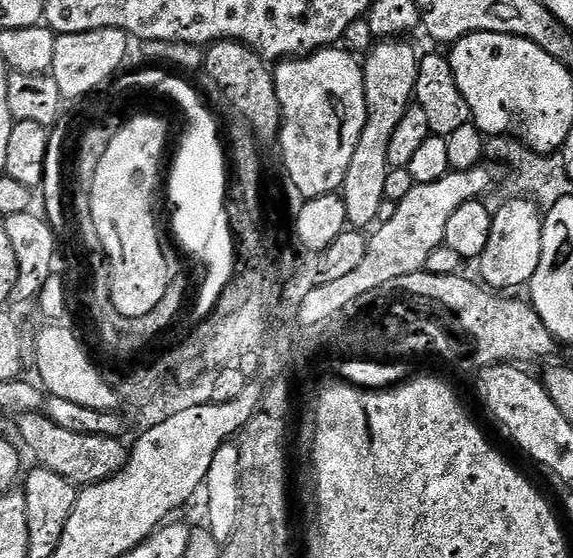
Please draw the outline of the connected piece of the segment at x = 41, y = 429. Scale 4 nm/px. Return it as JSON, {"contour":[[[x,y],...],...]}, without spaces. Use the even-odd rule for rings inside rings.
{"contour":[[[44,412],[18,413],[17,433],[21,436],[20,444],[33,452],[33,457],[42,469],[55,471],[55,475],[63,475],[63,479],[73,482],[78,487],[94,485],[113,477],[127,463],[129,449],[124,440],[116,437],[100,437],[99,435],[75,435],[75,431],[67,431],[64,427],[55,427]]]}

